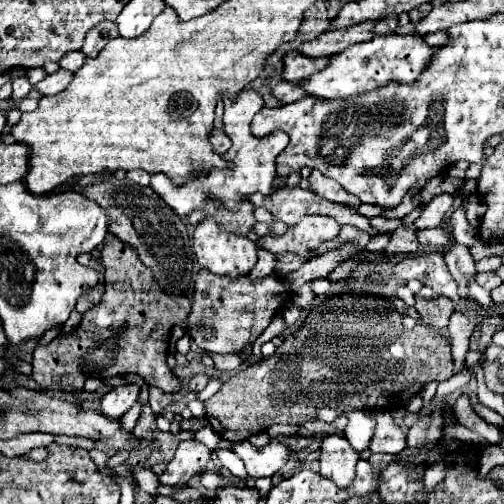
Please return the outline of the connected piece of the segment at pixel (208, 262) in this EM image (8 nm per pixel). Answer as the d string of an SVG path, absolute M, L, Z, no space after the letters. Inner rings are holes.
M212 218L202 222L200 226L196 226L194 236L192 236L192 246L194 246L194 252L196 252L196 260L208 272L212 272L216 276L228 276L228 278L246 276L246 274L250 274L250 270L256 266L256 260L258 260L258 256L256 256L258 248L250 238L222 232Z

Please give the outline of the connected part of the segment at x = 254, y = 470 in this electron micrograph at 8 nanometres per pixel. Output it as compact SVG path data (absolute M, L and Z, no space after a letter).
M248 440L234 444L232 448L246 464L246 472L250 478L262 478L262 476L274 476L292 456L290 448L278 440L272 440L264 448L254 448Z

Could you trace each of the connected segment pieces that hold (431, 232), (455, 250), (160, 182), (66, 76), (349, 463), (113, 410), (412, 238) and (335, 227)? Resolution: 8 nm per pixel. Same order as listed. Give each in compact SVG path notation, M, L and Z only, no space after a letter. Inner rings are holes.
M444 228L419 230L417 239L422 246L438 248L434 252L442 252L444 248L448 248L452 244L452 234L448 230L444 230Z
M452 244L452 246L446 250L444 258L446 258L446 264L448 264L450 274L454 276L456 284L458 284L458 294L460 294L462 298L468 298L468 300L476 302L474 296L470 296L470 292L468 292L468 282L476 276L474 258L472 258L470 250L468 250L466 246L462 246L462 244Z
M240 92L236 100L224 98L224 132L230 136L232 146L224 154L224 160L228 166L224 170L216 170L206 176L206 180L192 180L192 184L186 184L184 188L172 188L168 184L166 176L152 176L152 190L178 214L178 216L188 216L194 210L204 208L206 200L218 202L230 212L236 212L240 204L254 192L260 192L262 196L270 196L274 192L272 180L276 178L276 156L288 146L288 136L284 132L274 132L272 136L266 138L256 138L250 132L250 122L256 112L262 108L262 98L256 92Z
M58 70L54 74L48 74L44 80L40 80L34 88L42 94L42 96L52 96L52 94L58 94L66 88L66 84L72 80L72 72L68 70Z
M330 434L320 446L320 474L336 482L338 486L348 486L354 480L354 468L360 454L350 446L342 434Z
M136 384L116 386L112 392L108 392L102 398L102 402L100 402L102 414L108 418L122 418L132 408L132 404L136 402L138 392L140 392L140 388Z
M414 224L400 226L400 232L396 232L396 236L390 238L390 244L388 244L386 248L388 248L388 250L384 250L386 256L414 254L414 252L418 252L418 244L416 244L416 228L414 228Z
M304 216L300 224L290 226L280 238L260 238L260 244L272 254L308 254L326 240L334 240L340 232L340 224L326 216Z

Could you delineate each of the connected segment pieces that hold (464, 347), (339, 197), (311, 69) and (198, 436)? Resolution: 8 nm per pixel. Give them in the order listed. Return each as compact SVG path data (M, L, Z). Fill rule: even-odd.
M454 312L452 318L450 318L450 324L448 324L448 334L450 334L450 344L452 344L452 356L454 356L454 366L456 370L462 368L462 362L464 362L464 356L468 352L468 344L470 344L470 336L474 332L474 328L478 326L480 322L476 320L470 320L466 318L462 312Z
M320 172L310 174L310 186L318 196L322 196L322 198L326 198L330 202L340 202L340 204L344 204L348 208L358 208L360 206L360 200L354 194L346 192L336 180L326 178Z
M286 52L284 54L284 72L282 78L288 82L300 82L308 78L310 74L322 70L328 64L328 58L324 60L308 60L306 56L302 58L298 52Z
M210 424L204 426L204 428L200 428L200 430L196 430L196 432L192 432L192 438L198 440L198 442L202 442L210 450L216 450L218 448L218 440L220 440L220 436L216 436L216 432L212 430Z

